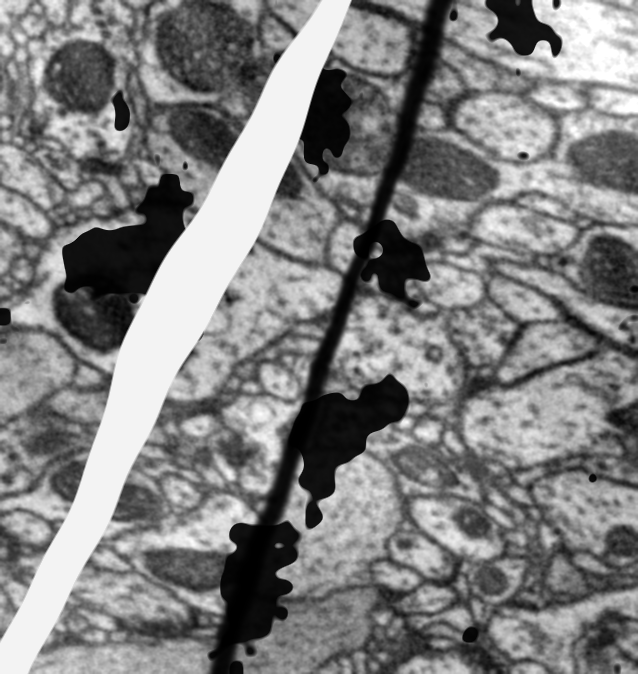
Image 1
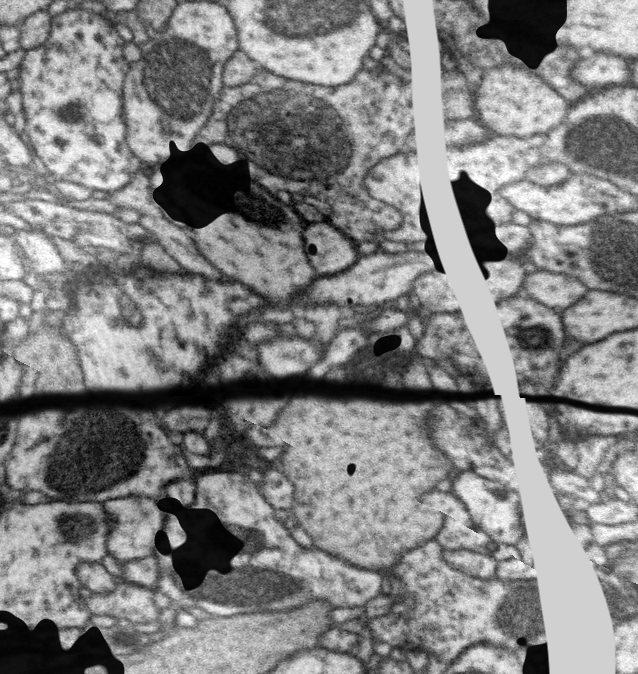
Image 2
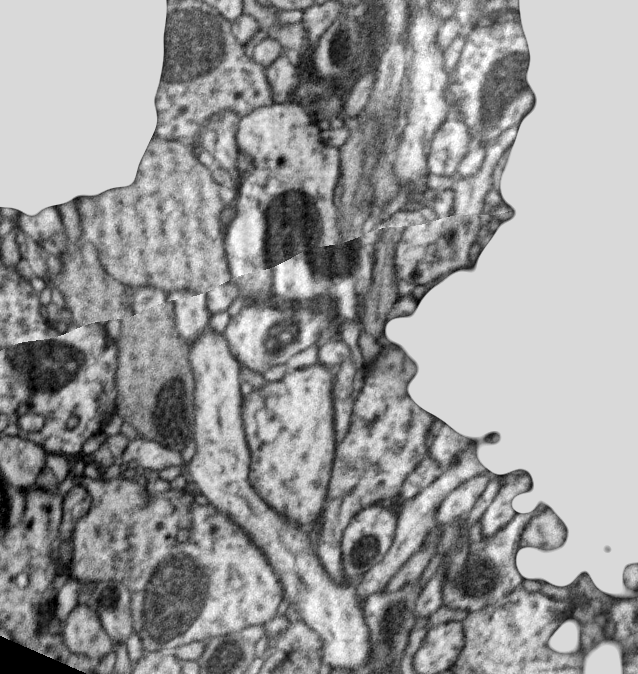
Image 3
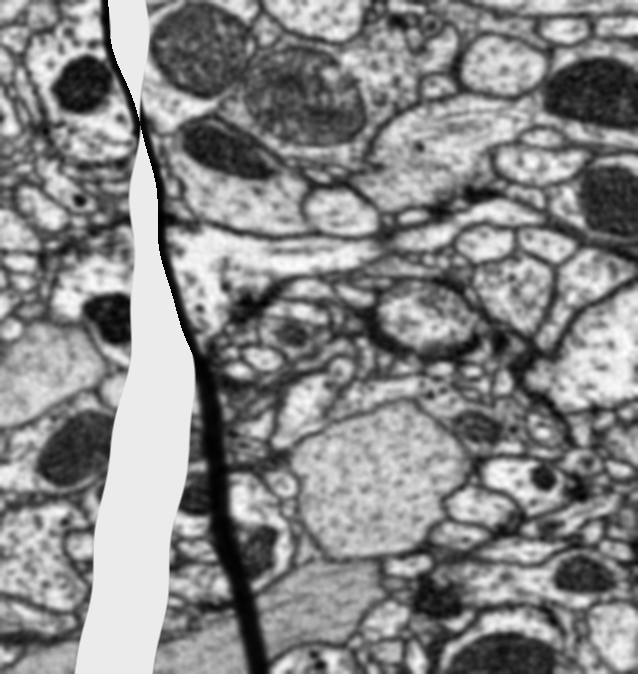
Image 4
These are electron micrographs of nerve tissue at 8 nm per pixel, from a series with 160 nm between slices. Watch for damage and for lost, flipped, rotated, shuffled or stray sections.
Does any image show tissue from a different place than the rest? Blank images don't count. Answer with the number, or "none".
none

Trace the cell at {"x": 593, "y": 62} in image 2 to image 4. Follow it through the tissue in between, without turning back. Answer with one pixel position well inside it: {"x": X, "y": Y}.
{"x": 569, "y": 30}

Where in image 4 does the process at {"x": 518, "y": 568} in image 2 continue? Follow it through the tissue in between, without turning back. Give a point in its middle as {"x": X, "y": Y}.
{"x": 511, "y": 548}

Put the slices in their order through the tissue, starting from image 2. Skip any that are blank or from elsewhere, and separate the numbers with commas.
2, 4, 1, 3

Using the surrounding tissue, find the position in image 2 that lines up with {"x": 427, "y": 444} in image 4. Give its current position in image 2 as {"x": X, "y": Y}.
{"x": 382, "y": 450}

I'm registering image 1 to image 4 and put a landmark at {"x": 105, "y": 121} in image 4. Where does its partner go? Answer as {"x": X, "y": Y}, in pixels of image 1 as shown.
{"x": 104, "y": 110}

